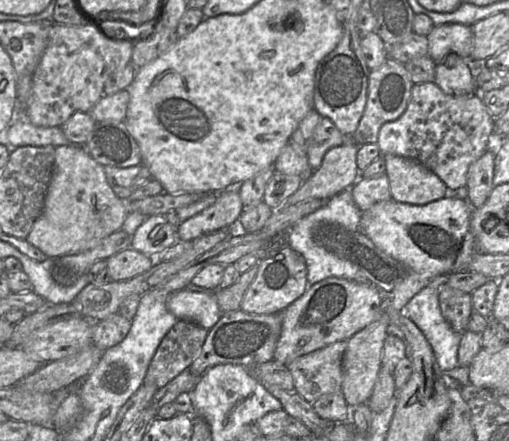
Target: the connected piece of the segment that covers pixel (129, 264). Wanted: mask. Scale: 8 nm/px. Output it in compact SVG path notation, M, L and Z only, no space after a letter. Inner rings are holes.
M131 247L126 248L107 260L107 268L113 281L132 279L147 272L156 258L138 252Z

